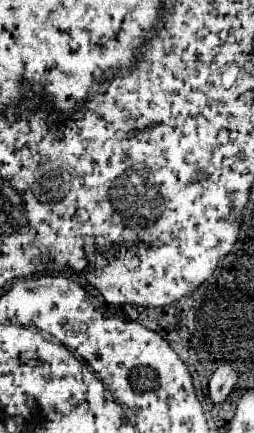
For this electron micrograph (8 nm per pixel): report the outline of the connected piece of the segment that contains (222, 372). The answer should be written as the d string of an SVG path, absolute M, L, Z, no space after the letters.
M226 363L226 365L220 365L214 375L210 377L210 383L208 383L208 391L210 391L210 399L212 403L222 403L226 401L226 397L230 395L232 387L236 385L238 381L238 369L232 363Z

